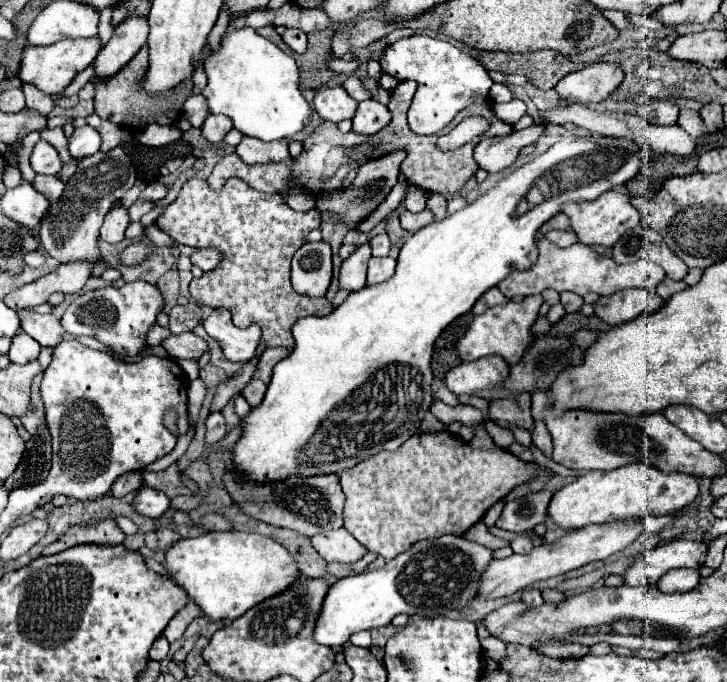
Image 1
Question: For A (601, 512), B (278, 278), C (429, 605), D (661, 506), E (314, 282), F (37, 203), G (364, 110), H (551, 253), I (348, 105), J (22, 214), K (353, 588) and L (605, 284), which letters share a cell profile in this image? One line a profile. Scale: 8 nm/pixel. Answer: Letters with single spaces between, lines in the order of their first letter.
A D
B
C K
E
F J
G
H L
I

